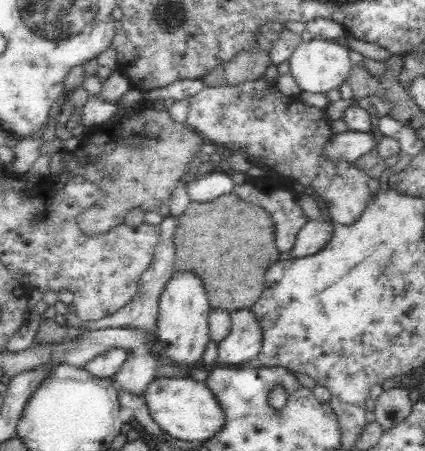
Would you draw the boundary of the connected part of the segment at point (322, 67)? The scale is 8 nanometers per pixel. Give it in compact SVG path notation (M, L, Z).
M302 41L288 59L290 75L299 91L325 94L331 89L337 89L351 75L352 64L348 53L348 47L341 41Z

